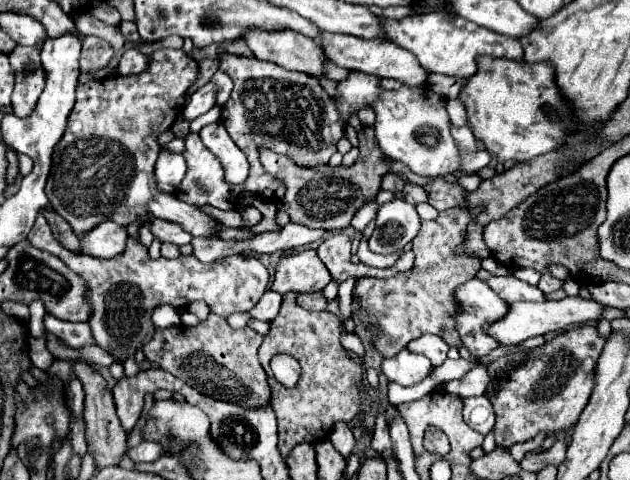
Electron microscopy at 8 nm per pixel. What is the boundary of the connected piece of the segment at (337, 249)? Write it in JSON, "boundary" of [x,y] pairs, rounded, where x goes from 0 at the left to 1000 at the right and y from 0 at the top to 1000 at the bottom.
{"boundary":[[[525,485],[506,515],[503,535],[510,535],[513,552],[522,560],[525,581],[535,590],[544,590],[554,577],[576,577],[592,573],[592,560],[570,548],[560,552],[554,544],[557,535],[557,498],[548,485]]]}

